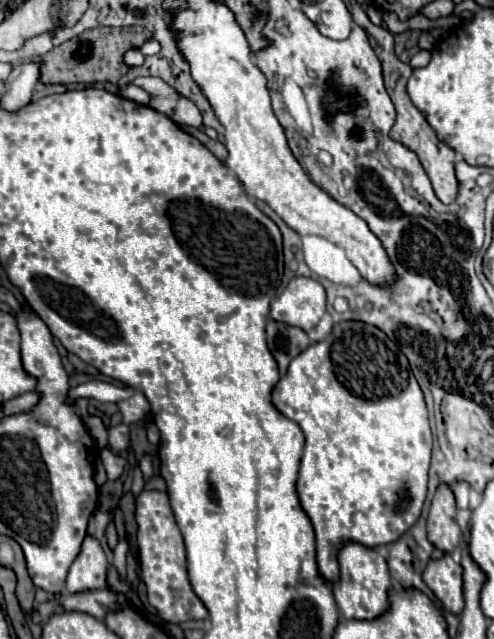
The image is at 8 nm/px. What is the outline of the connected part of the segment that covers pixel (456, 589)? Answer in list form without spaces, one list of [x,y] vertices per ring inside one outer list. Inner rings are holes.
[[[443,555],[441,559],[429,561],[423,571],[423,581],[441,601],[445,611],[459,615],[463,611],[463,569],[459,563],[451,559],[451,555]]]

